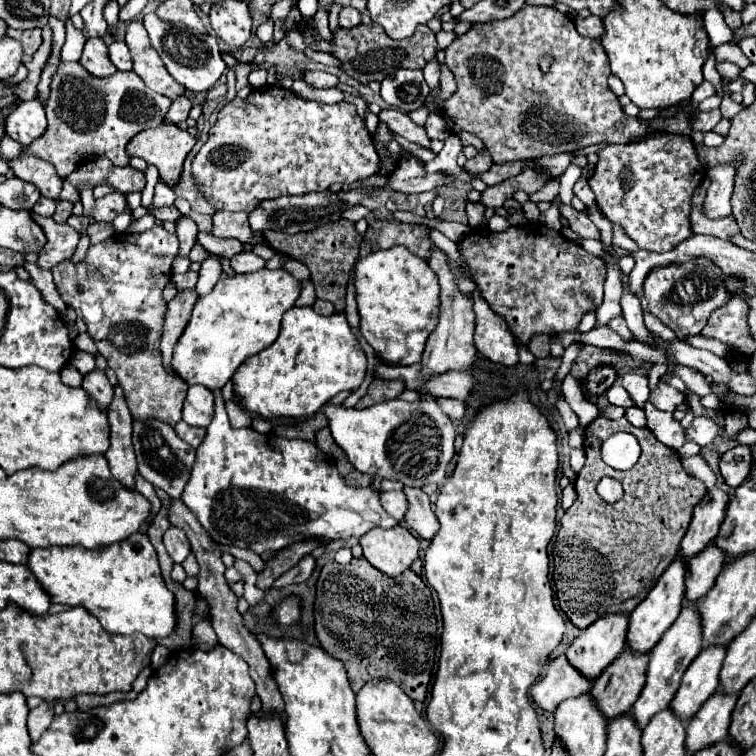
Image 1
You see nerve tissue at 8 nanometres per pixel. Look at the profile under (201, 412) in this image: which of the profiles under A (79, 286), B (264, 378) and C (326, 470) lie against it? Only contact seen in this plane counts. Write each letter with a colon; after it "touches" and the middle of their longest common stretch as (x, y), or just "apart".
A: touches (184, 401)
B: apart
C: touches (213, 410)

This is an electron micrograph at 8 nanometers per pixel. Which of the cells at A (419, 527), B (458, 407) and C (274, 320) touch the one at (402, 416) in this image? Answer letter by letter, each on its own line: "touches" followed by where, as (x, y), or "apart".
A: touches (413, 487)
B: touches (444, 412)
C: apart

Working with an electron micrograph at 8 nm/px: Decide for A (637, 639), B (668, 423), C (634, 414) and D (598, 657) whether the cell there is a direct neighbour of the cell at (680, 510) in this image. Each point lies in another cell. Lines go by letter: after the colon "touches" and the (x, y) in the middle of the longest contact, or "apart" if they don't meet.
A: touches (656, 582)
B: touches (660, 441)
C: touches (632, 423)
D: touches (604, 615)

